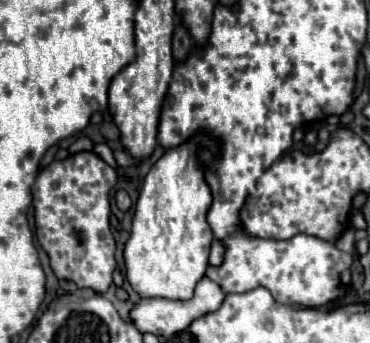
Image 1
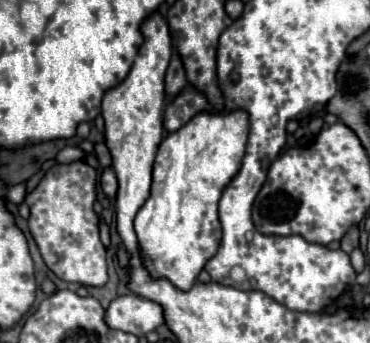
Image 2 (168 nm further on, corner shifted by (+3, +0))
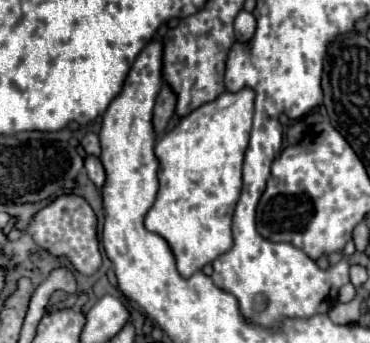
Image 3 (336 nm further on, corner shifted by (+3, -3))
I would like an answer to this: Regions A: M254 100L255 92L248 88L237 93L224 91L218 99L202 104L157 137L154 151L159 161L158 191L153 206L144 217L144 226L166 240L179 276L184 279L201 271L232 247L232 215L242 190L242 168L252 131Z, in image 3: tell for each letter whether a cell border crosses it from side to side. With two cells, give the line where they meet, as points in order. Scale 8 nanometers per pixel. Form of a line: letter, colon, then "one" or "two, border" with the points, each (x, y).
A: one

